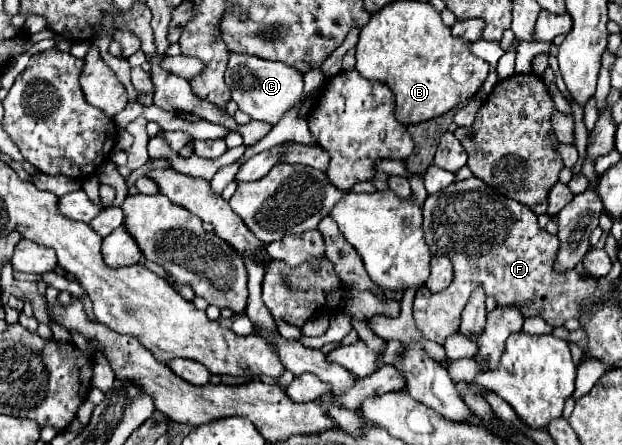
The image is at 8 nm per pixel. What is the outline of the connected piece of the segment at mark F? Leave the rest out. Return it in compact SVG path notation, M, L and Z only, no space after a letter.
M471 176L463 182L453 182L449 188L441 192L441 204L425 204L423 208L425 218L425 240L435 256L447 256L453 264L453 282L449 288L437 294L429 292L417 292L415 304L413 304L413 318L415 326L421 330L421 334L427 340L443 344L445 338L459 332L459 320L461 312L475 288L483 288L485 296L495 298L497 306L515 306L519 312L529 316L539 316L551 326L563 326L569 318L579 318L579 310L583 306L589 306L595 302L593 294L597 288L597 278L593 276L579 276L575 270L567 274L557 274L553 270L553 262L559 250L559 240L549 234L547 230L539 228L537 216L521 202L515 202L511 198L505 198L497 194L493 188L489 188L483 180Z

